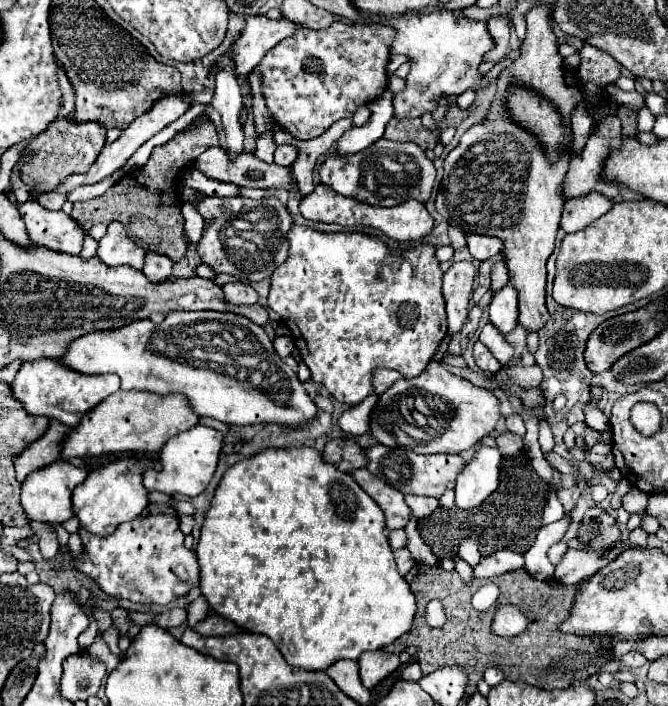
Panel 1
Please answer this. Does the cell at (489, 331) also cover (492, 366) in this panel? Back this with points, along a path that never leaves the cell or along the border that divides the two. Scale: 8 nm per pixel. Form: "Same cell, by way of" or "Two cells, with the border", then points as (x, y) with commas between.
Two cells, with the border (479, 341), (481, 341), (481, 343), (484, 343), (489, 348), (489, 351), (493, 353), (493, 355), (500, 361), (502, 368)

